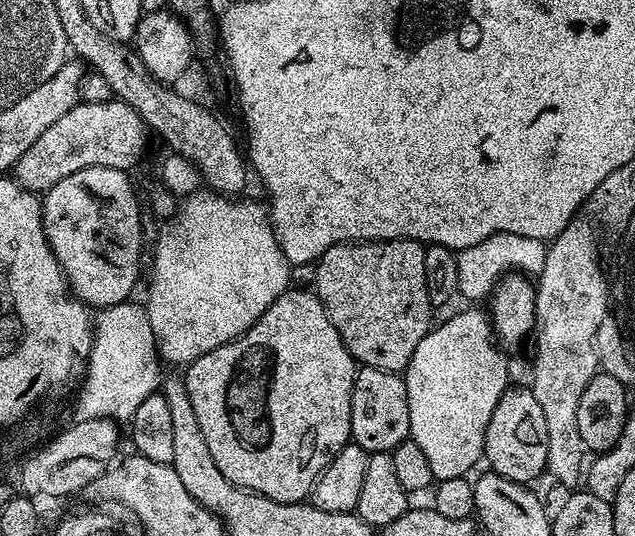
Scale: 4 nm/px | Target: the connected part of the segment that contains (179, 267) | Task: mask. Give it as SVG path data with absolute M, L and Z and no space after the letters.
M200 189L182 200L175 218L159 235L145 306L158 353L166 362L168 359L171 363L190 365L213 349L238 339L288 290L293 267L279 247L268 208L264 204L262 207L259 203L234 201L226 194Z

